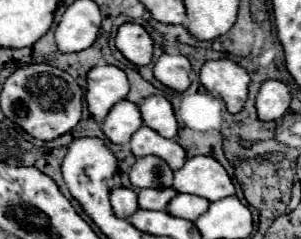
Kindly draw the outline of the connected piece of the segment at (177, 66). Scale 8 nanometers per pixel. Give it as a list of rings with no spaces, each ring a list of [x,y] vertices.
[[[163,54],[155,66],[153,66],[153,76],[167,88],[175,90],[175,92],[185,92],[191,84],[189,80],[189,72],[191,72],[191,64],[183,54]]]

